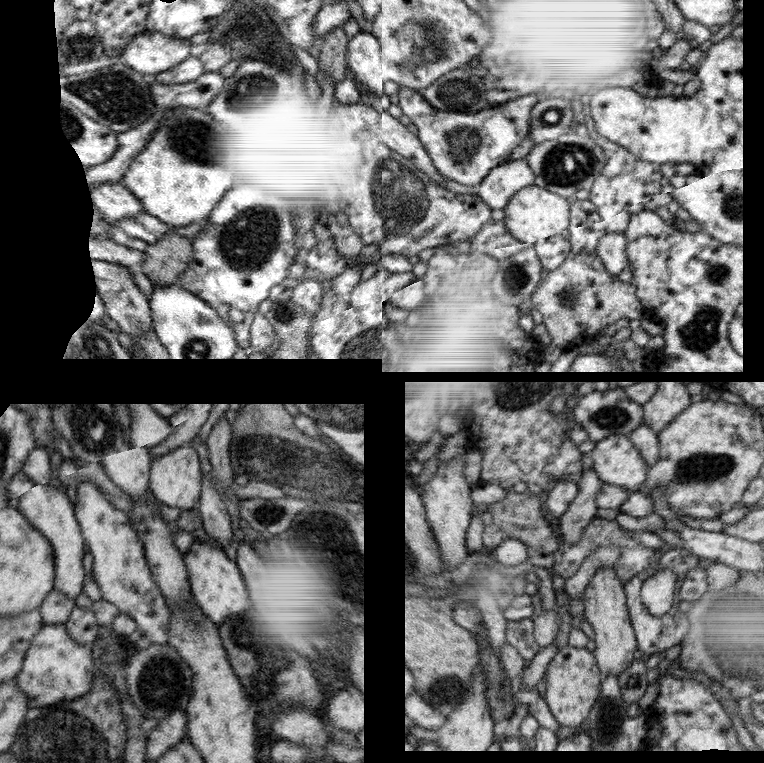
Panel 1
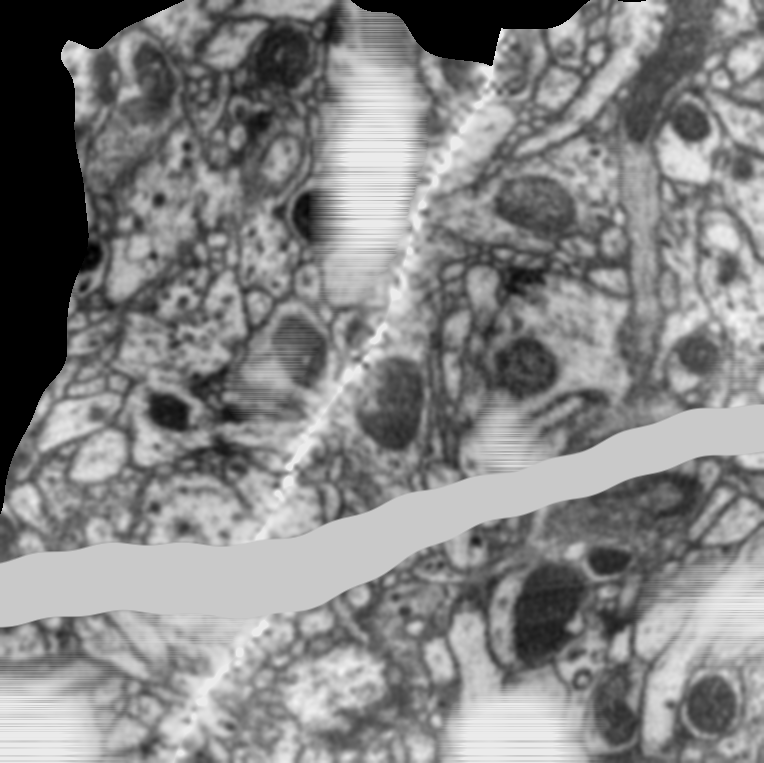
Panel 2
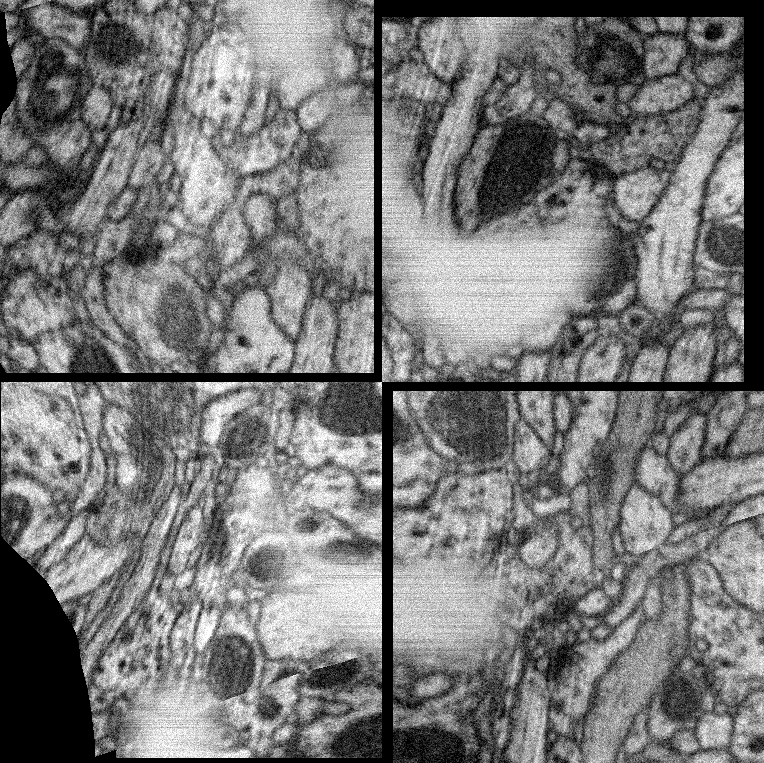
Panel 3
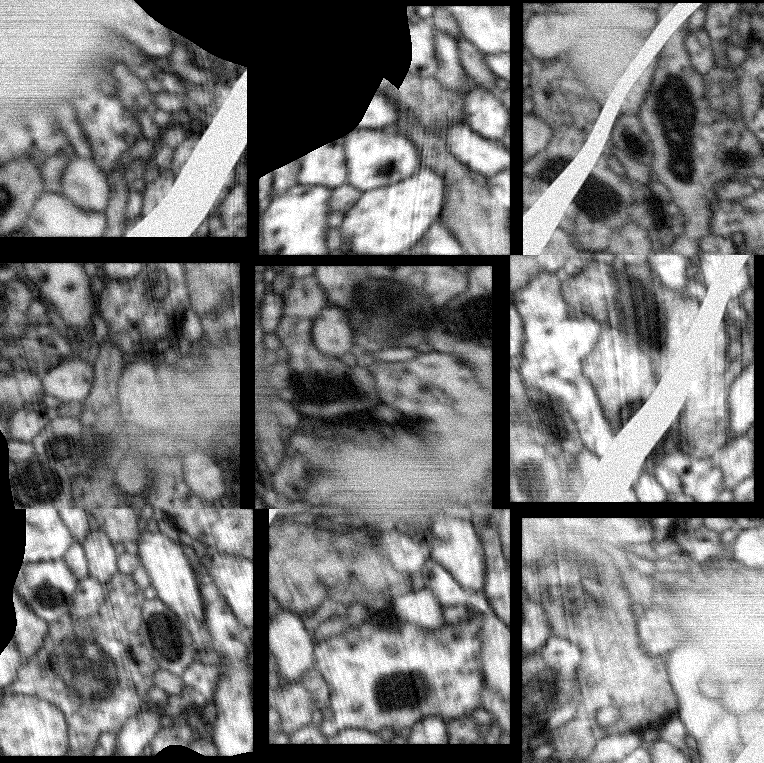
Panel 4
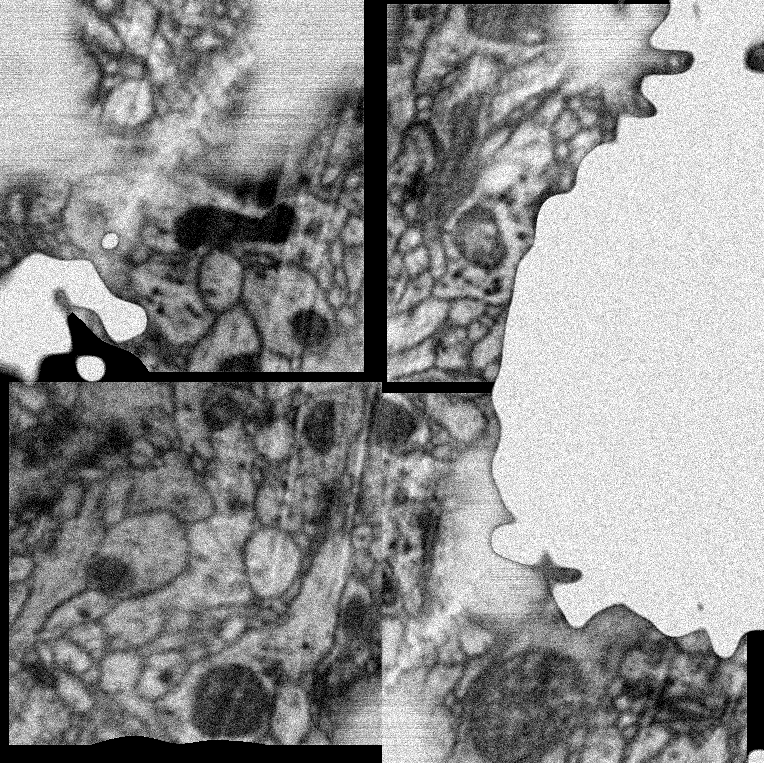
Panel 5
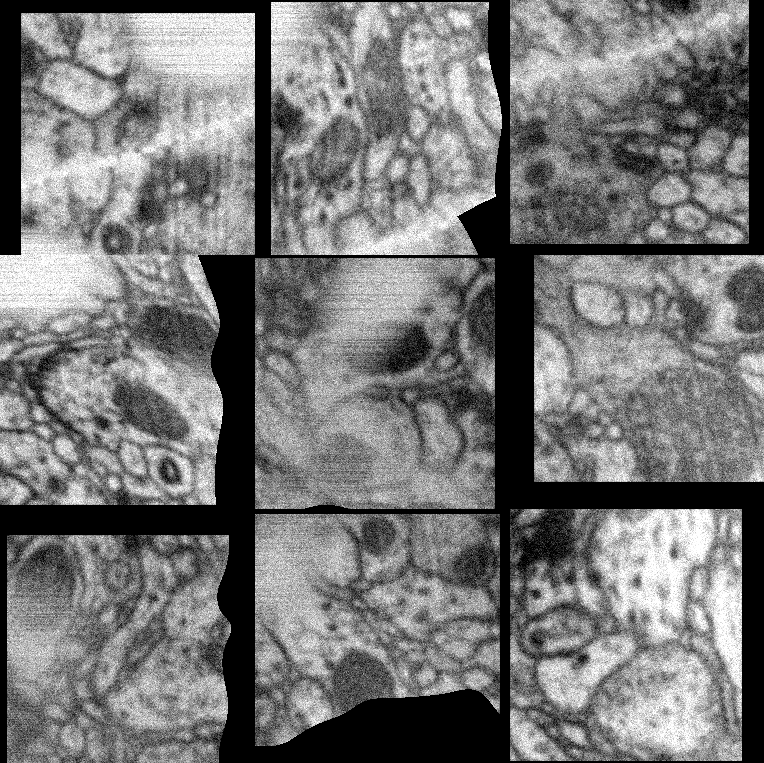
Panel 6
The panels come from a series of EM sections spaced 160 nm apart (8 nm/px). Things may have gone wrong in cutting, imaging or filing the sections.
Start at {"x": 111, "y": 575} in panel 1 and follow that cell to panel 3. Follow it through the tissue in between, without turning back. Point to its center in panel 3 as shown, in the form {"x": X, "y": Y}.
{"x": 735, "y": 178}

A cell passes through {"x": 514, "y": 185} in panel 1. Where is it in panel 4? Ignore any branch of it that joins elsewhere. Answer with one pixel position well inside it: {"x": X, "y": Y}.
{"x": 755, "y": 548}

